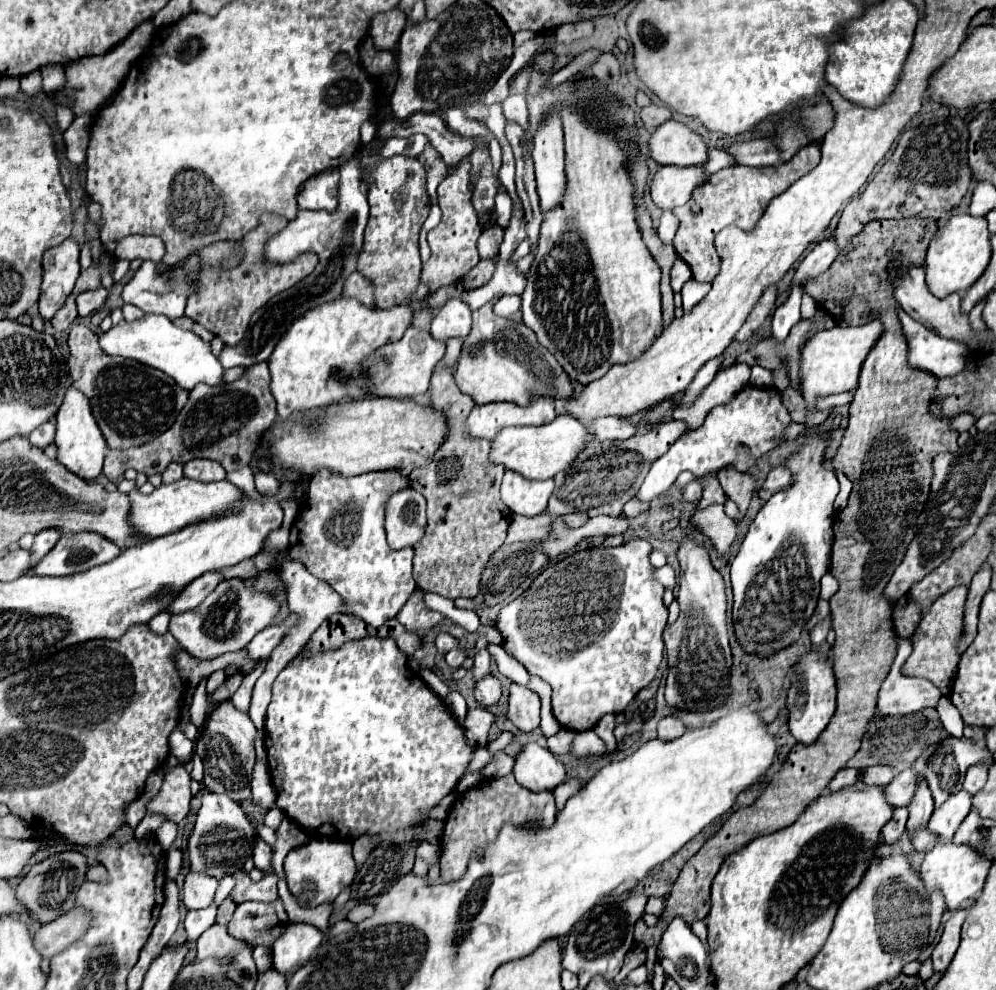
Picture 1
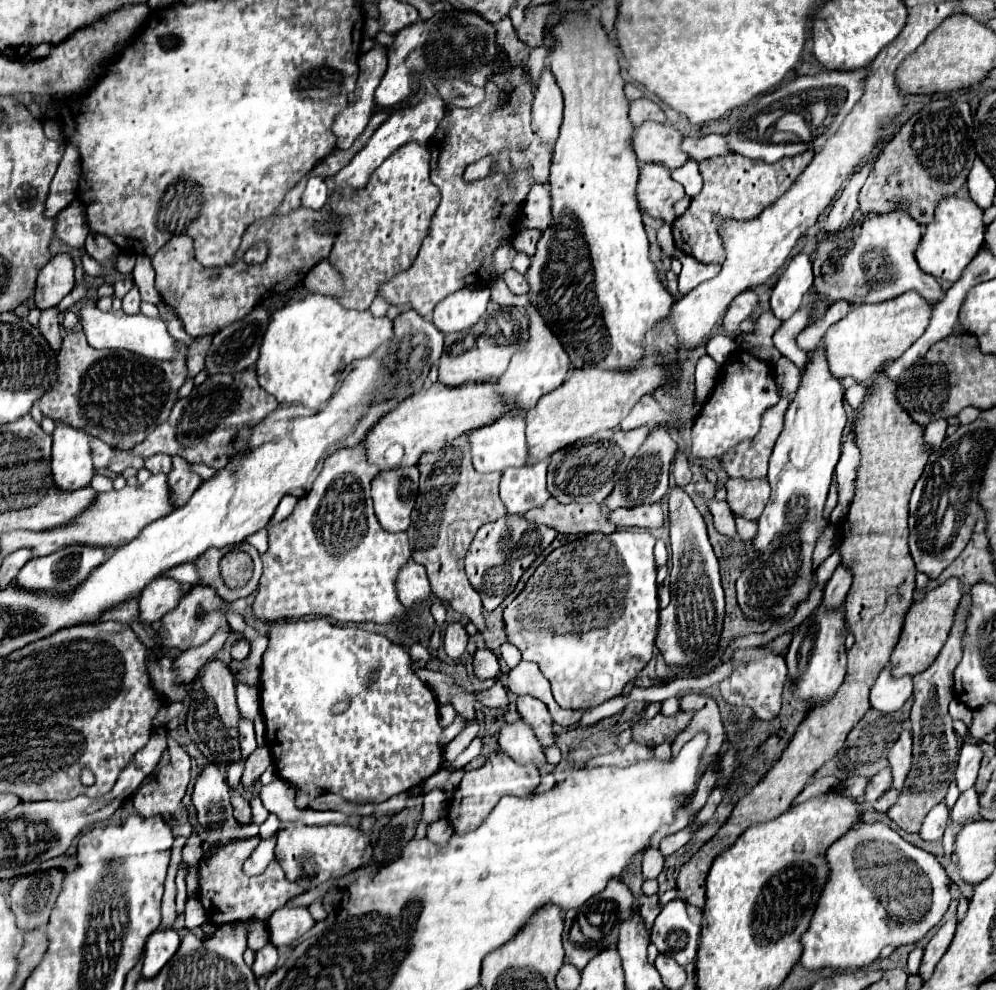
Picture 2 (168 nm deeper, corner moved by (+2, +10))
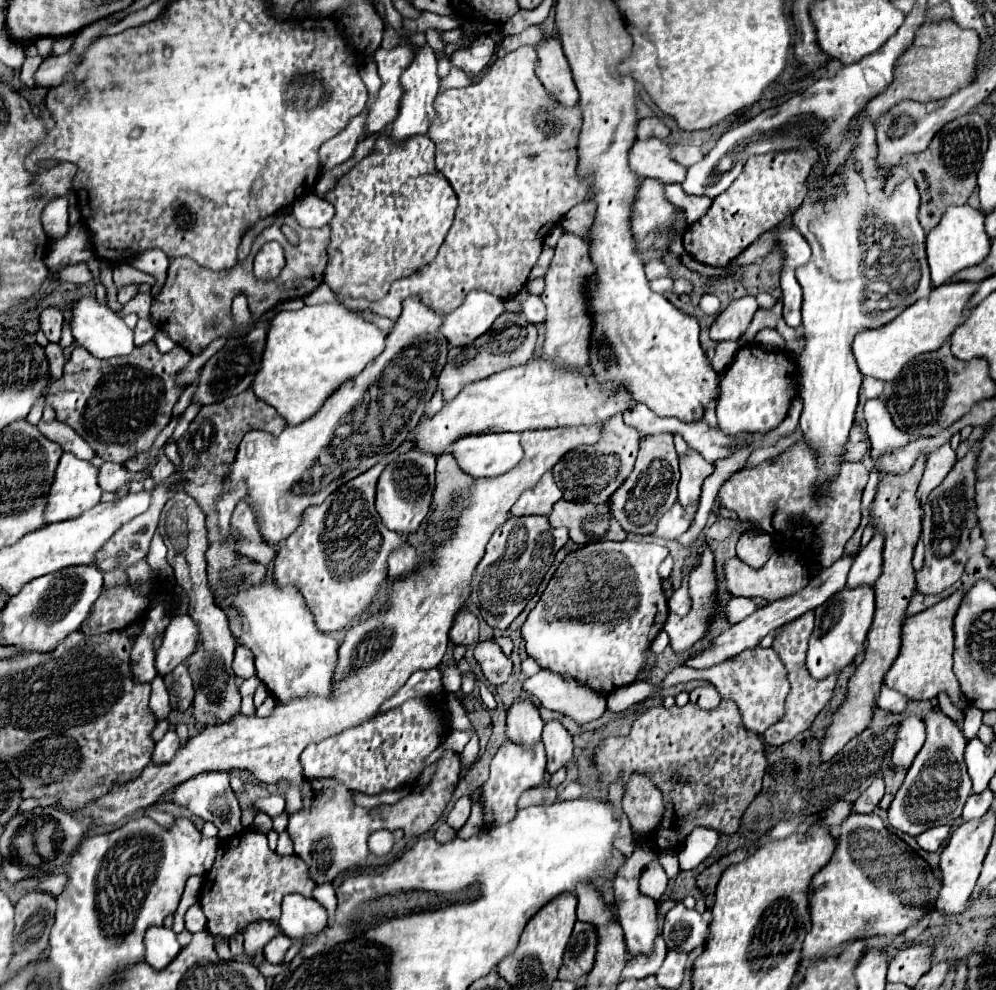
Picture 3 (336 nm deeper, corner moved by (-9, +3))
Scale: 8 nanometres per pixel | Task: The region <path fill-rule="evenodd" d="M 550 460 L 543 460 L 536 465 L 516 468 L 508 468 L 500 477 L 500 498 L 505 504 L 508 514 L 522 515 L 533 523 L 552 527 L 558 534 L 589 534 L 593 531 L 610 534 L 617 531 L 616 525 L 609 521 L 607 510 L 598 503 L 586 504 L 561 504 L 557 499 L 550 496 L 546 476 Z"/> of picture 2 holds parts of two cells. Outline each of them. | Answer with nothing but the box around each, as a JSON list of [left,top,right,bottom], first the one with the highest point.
[[500,459,550,516],[524,496,619,534]]

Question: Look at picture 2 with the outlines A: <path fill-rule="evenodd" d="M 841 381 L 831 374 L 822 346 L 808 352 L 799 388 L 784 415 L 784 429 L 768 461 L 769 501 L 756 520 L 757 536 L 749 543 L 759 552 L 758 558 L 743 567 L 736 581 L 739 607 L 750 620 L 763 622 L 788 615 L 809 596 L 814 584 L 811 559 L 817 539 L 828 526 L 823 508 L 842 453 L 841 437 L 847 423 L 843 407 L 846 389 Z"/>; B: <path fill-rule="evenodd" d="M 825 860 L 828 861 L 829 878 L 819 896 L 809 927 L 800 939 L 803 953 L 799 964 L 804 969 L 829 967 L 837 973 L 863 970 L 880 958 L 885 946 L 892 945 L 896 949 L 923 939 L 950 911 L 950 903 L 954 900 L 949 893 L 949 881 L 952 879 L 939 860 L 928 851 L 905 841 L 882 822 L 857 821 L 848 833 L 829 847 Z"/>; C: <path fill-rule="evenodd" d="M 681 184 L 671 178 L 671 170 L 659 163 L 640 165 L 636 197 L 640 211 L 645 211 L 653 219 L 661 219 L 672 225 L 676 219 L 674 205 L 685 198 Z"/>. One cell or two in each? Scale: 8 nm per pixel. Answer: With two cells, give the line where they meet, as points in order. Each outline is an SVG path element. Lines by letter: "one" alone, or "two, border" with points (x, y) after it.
A: one
B: one
C: one

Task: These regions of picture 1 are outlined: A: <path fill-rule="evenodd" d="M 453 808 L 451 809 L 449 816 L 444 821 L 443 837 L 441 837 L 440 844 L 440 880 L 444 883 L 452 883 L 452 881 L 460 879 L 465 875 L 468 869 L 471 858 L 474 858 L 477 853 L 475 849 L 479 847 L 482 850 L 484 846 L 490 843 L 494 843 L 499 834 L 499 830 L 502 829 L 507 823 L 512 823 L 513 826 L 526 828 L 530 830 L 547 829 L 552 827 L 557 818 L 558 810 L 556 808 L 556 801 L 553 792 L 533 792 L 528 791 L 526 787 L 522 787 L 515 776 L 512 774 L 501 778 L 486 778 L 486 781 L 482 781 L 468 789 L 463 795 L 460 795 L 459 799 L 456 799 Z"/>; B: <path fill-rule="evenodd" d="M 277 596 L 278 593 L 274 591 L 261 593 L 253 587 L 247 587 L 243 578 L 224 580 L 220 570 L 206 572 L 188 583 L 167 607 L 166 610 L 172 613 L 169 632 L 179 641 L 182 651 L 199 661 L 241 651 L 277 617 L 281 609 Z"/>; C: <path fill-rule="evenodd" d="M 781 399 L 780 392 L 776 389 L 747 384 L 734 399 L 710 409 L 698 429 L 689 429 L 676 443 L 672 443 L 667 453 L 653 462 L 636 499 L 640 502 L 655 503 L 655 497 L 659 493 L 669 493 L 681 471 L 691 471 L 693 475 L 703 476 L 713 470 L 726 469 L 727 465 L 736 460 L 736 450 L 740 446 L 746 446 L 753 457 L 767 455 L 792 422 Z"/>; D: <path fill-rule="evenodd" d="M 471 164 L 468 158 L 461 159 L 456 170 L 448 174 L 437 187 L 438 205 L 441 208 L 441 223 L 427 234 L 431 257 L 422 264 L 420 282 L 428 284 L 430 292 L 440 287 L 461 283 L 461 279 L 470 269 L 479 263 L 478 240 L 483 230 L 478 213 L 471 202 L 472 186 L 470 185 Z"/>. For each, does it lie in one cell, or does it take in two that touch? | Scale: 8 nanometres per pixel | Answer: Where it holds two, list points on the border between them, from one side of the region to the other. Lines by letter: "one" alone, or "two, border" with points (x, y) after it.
A: one
B: two, border (223, 580), (196, 606), (189, 610), (172, 614)
C: one
D: one

